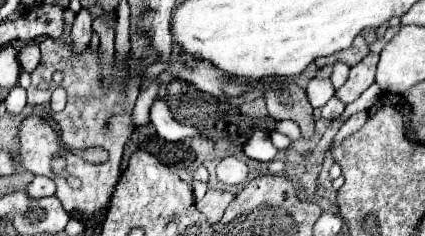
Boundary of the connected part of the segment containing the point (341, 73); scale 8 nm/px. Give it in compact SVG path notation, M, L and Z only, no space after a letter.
M335 62L333 64L333 74L331 74L331 82L335 88L343 86L345 80L347 80L347 74L349 74L349 66L343 64L343 62Z

